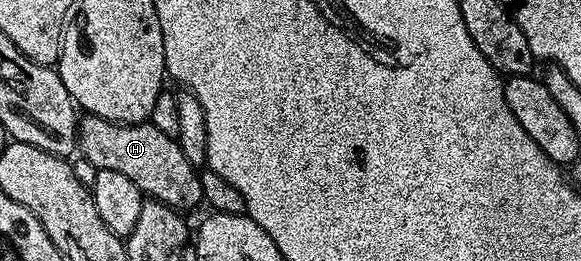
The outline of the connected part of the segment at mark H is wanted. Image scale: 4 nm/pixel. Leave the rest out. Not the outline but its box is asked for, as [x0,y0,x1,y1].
[78,114,204,213]

